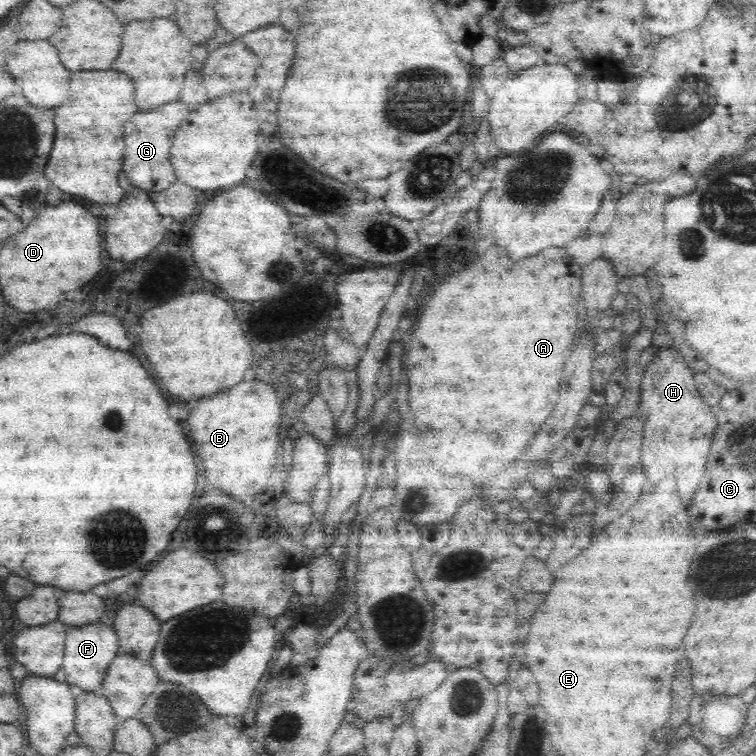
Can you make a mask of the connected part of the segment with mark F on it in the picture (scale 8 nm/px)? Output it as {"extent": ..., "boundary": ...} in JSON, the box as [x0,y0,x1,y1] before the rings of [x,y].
{"extent":[61,624,118,692],"boundary":[[[90,624],[72,628],[66,636],[66,652],[61,670],[65,672],[65,682],[81,692],[99,692],[110,662],[118,652],[118,638],[114,628],[104,624]]]}

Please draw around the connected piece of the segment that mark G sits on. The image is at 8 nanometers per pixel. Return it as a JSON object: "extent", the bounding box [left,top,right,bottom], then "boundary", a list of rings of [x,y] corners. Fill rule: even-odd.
{"extent":[124,102,190,190],"boundary":[[[170,102],[168,106],[158,106],[156,110],[148,110],[148,112],[138,112],[134,114],[134,118],[130,118],[124,126],[124,142],[126,142],[126,158],[124,158],[124,170],[128,180],[142,188],[142,190],[164,190],[168,188],[176,176],[174,170],[170,166],[170,136],[168,136],[168,122],[170,118],[174,118],[174,130],[178,128],[178,124],[190,114],[190,110],[186,108],[184,102]]]}

